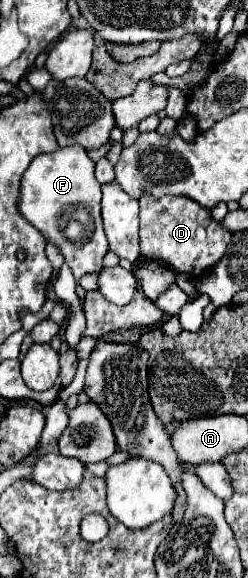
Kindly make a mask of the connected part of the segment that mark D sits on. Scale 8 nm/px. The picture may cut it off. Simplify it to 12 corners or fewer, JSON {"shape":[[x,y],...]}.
{"shape":[[187,196],[139,198],[139,258],[199,280],[231,234]]}

